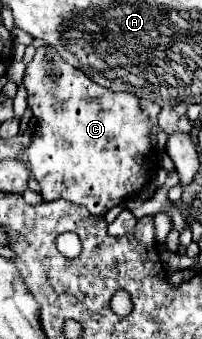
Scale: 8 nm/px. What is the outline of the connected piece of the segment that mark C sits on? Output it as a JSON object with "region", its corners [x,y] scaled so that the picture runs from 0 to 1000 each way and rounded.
{"region":[[[193,139],[173,168],[134,192],[114,251],[134,268],[134,304],[183,351],[183,375],[153,410],[144,481],[173,528],[203,546],[213,593],[322,587],[431,611],[450,634],[520,634],[550,611],[668,581],[777,510],[787,463],[748,428],[748,363],[688,316],[688,292],[629,274],[569,274],[460,245],[411,209],[351,198],[252,139]]]}

